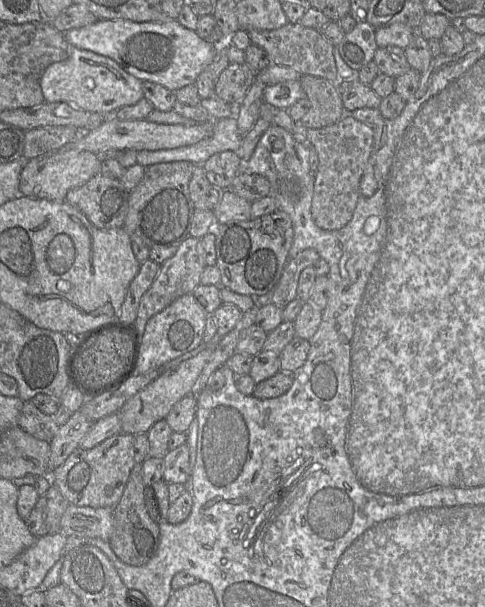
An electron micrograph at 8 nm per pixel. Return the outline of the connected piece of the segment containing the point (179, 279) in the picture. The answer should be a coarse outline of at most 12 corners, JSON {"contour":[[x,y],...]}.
{"contour":[[201,239],[184,240],[160,265],[133,328],[142,339],[152,316],[201,284]]}

